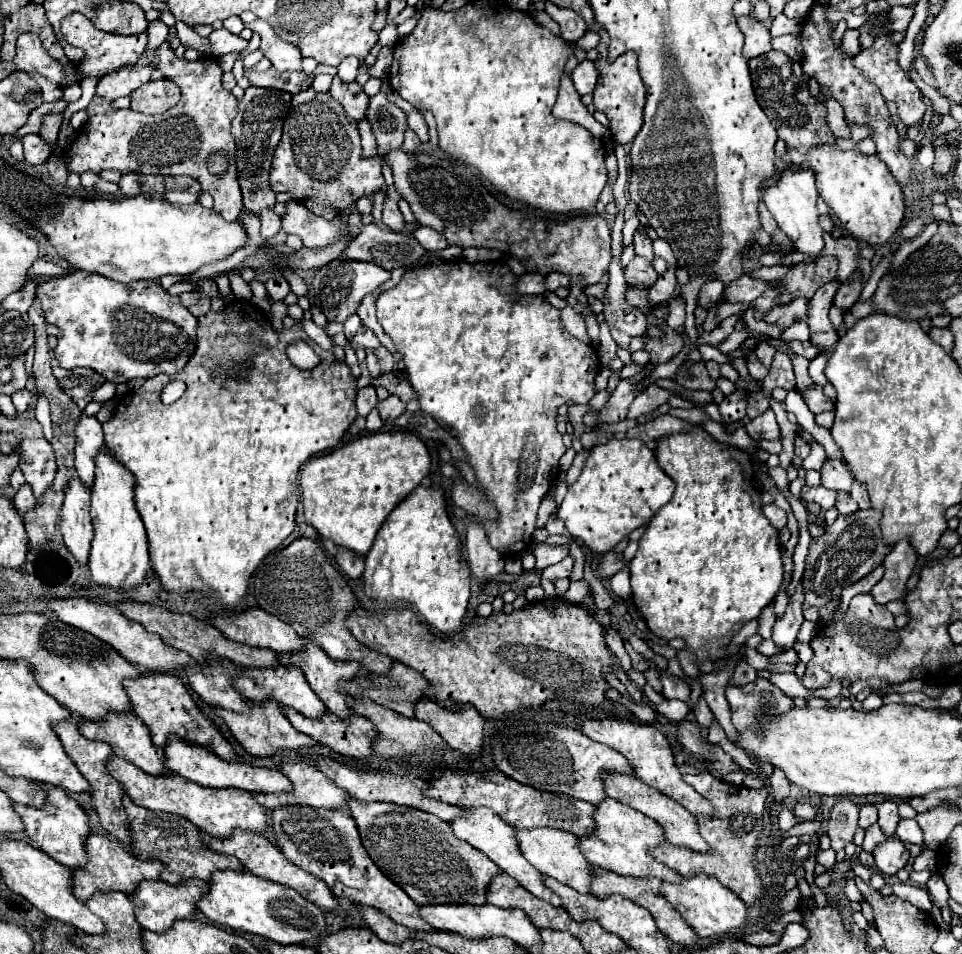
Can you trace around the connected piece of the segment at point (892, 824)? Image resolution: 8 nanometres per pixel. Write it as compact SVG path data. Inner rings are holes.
M881 800L875 804L879 810L879 826L887 836L895 834L897 822L899 822L899 814L897 814L897 802L893 800Z

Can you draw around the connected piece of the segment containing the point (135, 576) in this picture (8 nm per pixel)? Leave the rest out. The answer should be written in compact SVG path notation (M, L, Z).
M103 446L95 456L95 482L91 488L91 522L95 536L89 552L89 568L97 584L123 590L141 584L151 568L145 526L135 506L133 480L133 474Z

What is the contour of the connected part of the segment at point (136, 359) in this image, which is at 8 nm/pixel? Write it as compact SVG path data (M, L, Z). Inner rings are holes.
M71 272L65 278L49 278L39 284L37 296L45 320L61 330L57 336L59 344L53 350L61 368L71 370L75 366L87 366L103 374L109 382L119 384L133 378L153 378L161 372L173 376L185 368L195 352L197 318L181 304L179 296L171 296L159 282L139 280L135 284L119 284L89 272Z

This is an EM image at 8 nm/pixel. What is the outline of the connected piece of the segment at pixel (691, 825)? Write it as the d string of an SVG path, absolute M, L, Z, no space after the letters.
M605 772L603 774L603 782L605 782L605 792L607 796L631 806L633 810L639 810L641 814L649 816L651 820L655 820L661 828L663 828L663 834L665 834L665 840L669 844L675 844L675 846L685 846L685 848L693 848L693 850L707 850L707 842L701 840L699 836L699 830L697 830L697 820L693 814L689 814L687 810L683 810L681 804L673 802L669 796L661 796L661 792L653 790L653 788L647 788L643 782L635 780L633 776L627 776L627 774L619 774L619 772Z

